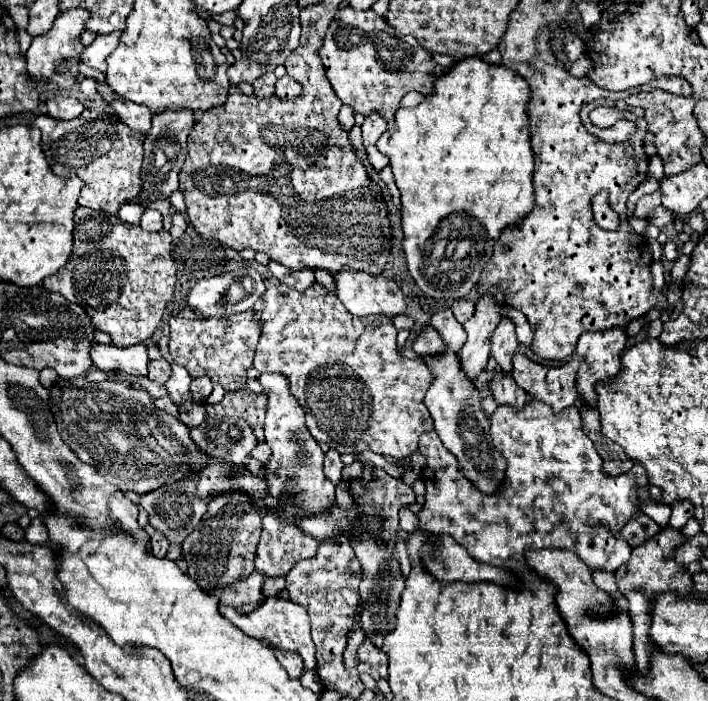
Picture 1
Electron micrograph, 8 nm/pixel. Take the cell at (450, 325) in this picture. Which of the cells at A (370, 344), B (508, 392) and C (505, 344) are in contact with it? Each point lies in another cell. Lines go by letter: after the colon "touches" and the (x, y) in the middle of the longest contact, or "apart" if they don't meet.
A: apart
B: apart
C: apart

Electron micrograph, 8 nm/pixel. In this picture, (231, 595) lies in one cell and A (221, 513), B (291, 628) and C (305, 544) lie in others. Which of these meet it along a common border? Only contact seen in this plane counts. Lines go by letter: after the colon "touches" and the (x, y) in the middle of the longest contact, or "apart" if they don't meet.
A: touches (242, 579)
B: touches (230, 606)
C: touches (261, 572)

